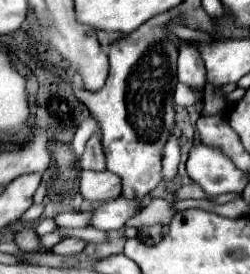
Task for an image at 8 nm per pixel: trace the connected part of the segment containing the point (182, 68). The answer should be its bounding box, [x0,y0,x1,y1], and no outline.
[177,43,205,87]

